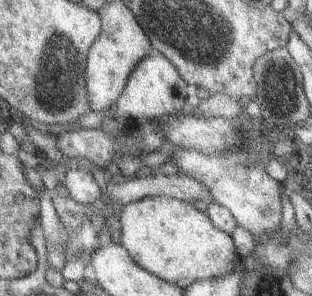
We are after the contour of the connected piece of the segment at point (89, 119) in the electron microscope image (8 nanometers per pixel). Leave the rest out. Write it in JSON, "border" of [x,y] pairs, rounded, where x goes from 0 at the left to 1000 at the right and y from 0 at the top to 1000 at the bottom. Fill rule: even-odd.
{"border":[[[481,159],[478,179],[452,196],[420,236],[385,324],[365,351],[308,385],[282,375],[276,385],[199,436],[314,436],[340,395],[375,395],[410,416],[494,409],[545,382],[564,382],[587,365],[593,331],[609,311],[606,291],[571,257],[567,236],[532,203],[526,186]]]}

